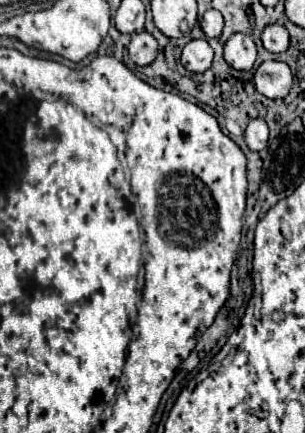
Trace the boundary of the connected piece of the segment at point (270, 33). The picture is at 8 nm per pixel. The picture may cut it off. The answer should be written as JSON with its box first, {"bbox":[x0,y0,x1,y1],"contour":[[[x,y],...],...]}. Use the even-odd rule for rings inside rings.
{"bbox":[261,24,289,52],"contour":[[[279,24],[267,26],[261,34],[261,40],[265,50],[269,52],[285,52],[289,48],[289,32],[285,26],[279,26]]]}

